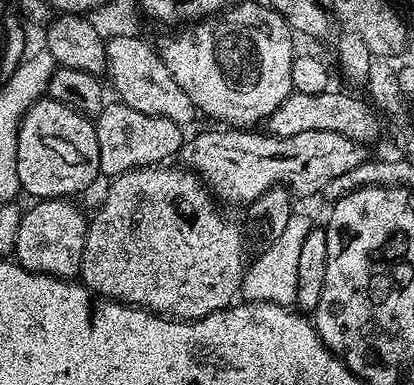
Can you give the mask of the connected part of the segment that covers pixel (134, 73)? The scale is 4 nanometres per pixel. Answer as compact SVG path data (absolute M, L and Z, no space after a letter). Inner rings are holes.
M138 36L115 37L105 45L105 65L107 79L117 90L116 98L122 103L131 105L131 109L139 109L139 113L151 113L151 117L167 117L167 121L175 121L182 127L188 128L193 118L198 118L197 107L183 93L179 81L171 77L171 69L161 59L160 50L149 43L144 43Z

